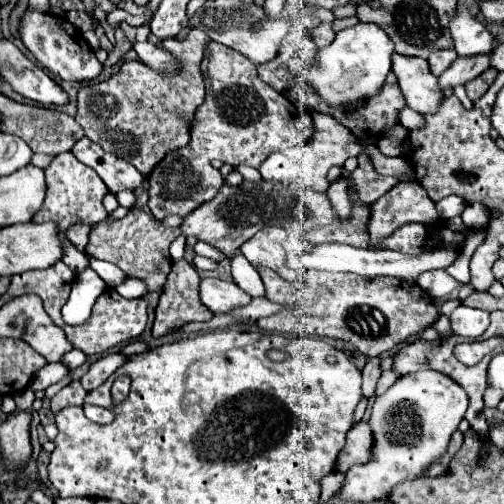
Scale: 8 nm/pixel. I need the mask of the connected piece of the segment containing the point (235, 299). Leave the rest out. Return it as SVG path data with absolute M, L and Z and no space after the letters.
M204 278L200 282L200 298L212 314L228 314L234 308L250 304L252 300L252 296L234 282L224 282L218 278Z

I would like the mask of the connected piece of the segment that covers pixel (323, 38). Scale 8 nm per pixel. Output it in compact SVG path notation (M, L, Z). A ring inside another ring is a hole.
M322 22L314 28L308 30L308 36L310 40L316 44L316 46L328 46L328 42L332 42L332 36L334 36L334 30L332 30L332 24L330 22Z

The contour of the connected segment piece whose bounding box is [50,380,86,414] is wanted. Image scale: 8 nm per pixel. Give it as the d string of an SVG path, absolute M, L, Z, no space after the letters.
M74 380L72 384L68 384L66 388L62 388L62 390L50 400L52 412L58 414L62 408L66 408L66 406L70 406L70 404L82 404L82 402L84 402L84 396L86 396L86 390L82 388L80 380Z

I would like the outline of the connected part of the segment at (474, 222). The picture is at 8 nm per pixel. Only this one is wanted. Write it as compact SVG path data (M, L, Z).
M468 204L464 208L464 212L460 214L462 222L474 230L474 228L484 228L488 222L490 222L490 214L488 214L488 208L486 206L480 206L480 204Z

